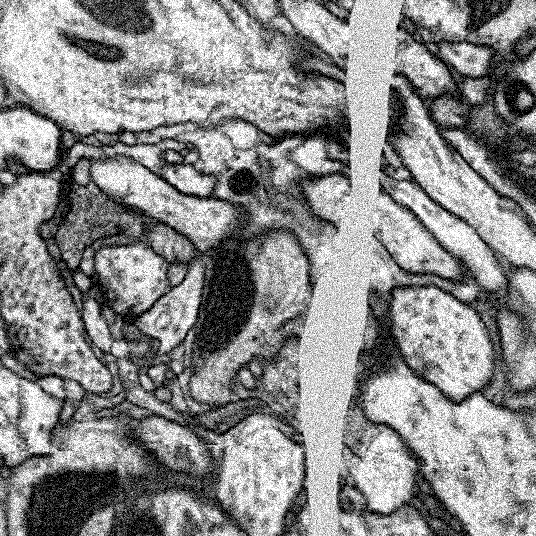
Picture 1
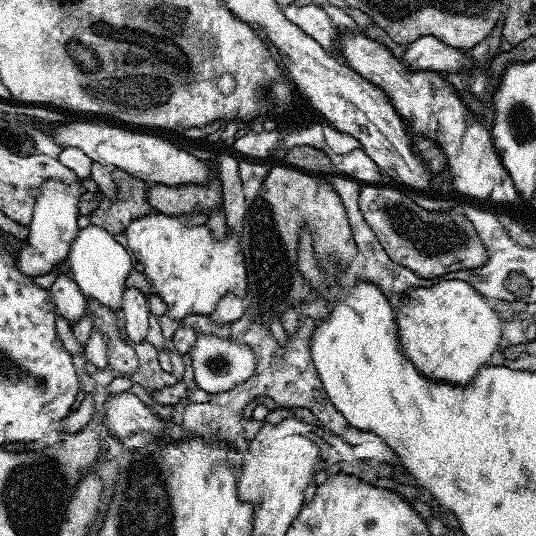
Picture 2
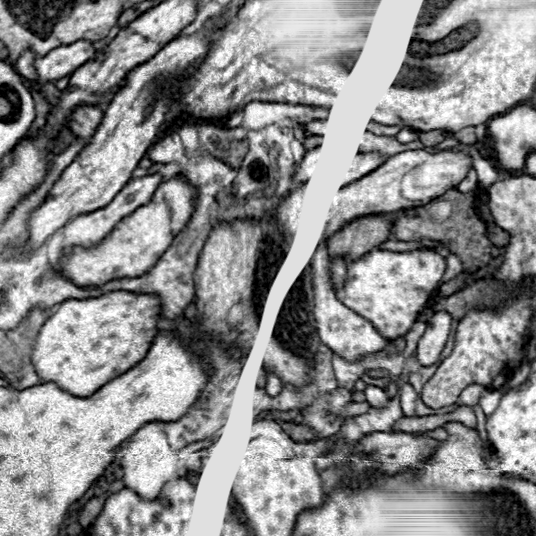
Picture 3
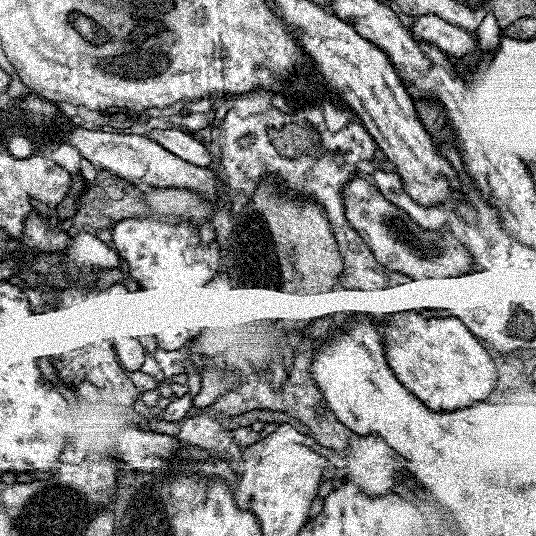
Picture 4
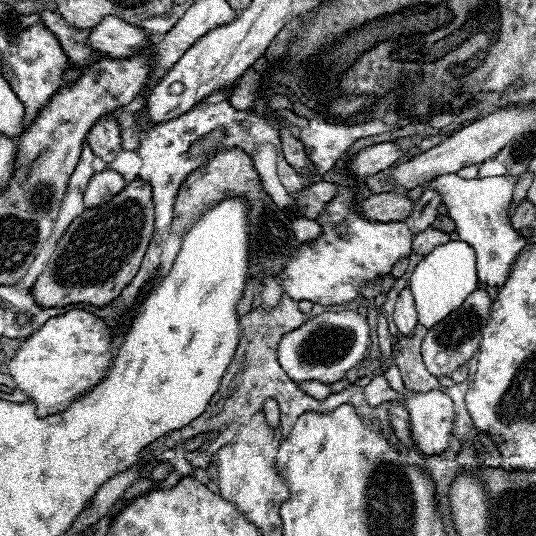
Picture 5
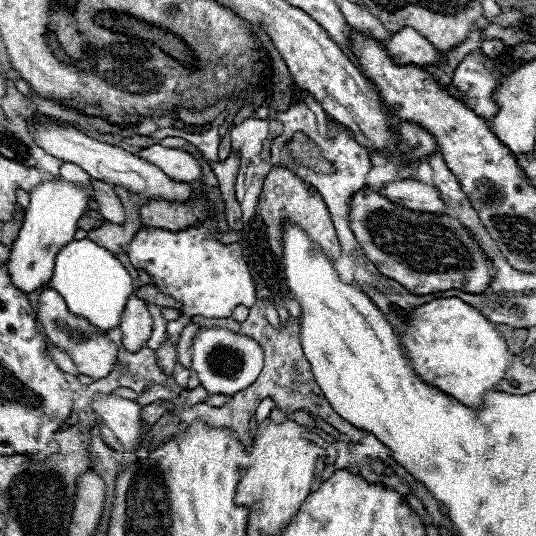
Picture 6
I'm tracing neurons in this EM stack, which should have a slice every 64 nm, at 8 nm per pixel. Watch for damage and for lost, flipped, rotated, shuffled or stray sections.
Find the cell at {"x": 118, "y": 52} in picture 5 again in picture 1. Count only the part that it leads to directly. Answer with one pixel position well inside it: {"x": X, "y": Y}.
{"x": 471, "y": 61}

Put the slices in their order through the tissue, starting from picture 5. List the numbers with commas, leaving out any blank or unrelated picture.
5, 6, 2, 4, 3, 1

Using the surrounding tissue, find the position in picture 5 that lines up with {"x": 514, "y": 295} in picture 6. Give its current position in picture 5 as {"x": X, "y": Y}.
{"x": 14, "y": 306}

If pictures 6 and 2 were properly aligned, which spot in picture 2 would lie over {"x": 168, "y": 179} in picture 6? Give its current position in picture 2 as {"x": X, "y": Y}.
{"x": 167, "y": 153}

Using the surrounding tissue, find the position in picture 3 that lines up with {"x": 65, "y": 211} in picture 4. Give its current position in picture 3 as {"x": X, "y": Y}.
{"x": 493, "y": 238}

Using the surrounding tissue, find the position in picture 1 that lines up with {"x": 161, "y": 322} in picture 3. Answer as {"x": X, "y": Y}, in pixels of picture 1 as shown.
{"x": 395, "y": 321}

